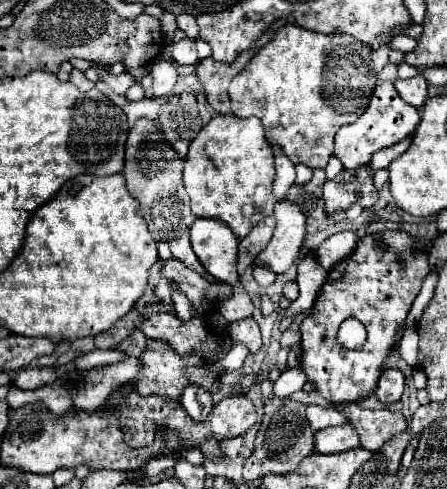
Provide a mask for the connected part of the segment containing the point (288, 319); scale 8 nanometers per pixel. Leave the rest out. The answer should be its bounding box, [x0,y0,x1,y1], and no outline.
[281,253,327,329]

